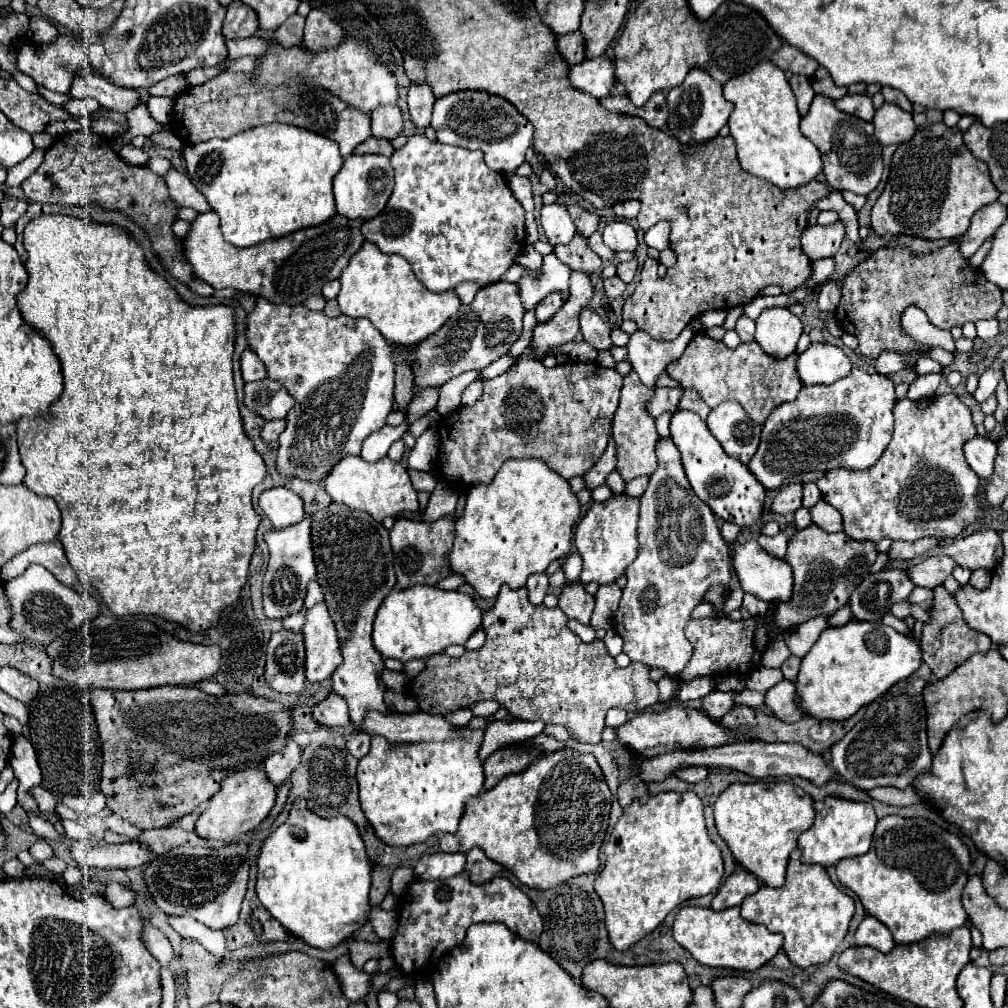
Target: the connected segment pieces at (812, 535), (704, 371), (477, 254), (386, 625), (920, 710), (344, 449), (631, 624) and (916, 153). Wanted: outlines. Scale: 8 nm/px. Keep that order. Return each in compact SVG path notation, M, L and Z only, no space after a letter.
M814 525L796 531L788 543L786 553L786 561L794 571L794 595L790 605L778 603L772 609L772 617L778 627L792 629L822 613L832 615L834 611L838 611L842 605L848 603L858 583L862 583L862 579L870 573L876 557L876 543L870 541L852 541L844 535L830 535Z
M696 333L682 357L666 367L666 373L678 381L682 389L698 391L708 407L718 407L722 401L738 401L750 419L762 425L778 405L794 401L802 389L796 361L796 353L786 359L774 359L766 355L754 341L728 349L722 341L710 339L706 333Z
M426 135L408 137L406 145L394 151L390 163L396 181L394 191L384 211L374 219L364 221L362 233L366 241L376 243L384 253L404 257L412 265L416 277L436 293L454 291L462 283L486 287L500 281L500 277L516 263L516 255L526 247L526 211L514 197L508 179L498 171L490 171L480 151L442 145L430 141Z
M418 585L410 589L394 589L386 595L374 619L372 643L382 657L406 663L410 659L428 659L442 653L448 645L464 645L480 627L482 611L468 593Z
M902 681L896 683L882 699L876 699L866 709L862 721L858 721L830 751L836 773L858 789L896 787L900 791L914 785L920 773L928 773L932 767L932 755L926 743L926 711L922 701L922 689L926 681Z
M262 297L256 301L256 309L248 315L248 343L268 367L268 377L280 381L296 399L294 407L286 415L288 425L278 439L280 447L276 463L278 471L288 479L300 477L306 481L322 481L340 457L358 455L362 441L370 433L382 429L392 411L396 359L410 369L418 367L412 349L384 339L368 319L352 319L344 315L330 319L324 313L308 311L304 305L276 305Z
M660 439L656 447L656 455L658 455L658 469L650 475L648 489L640 497L640 523L638 523L640 549L636 561L626 571L628 583L622 591L620 607L614 619L616 623L614 629L624 639L624 653L632 661L646 663L652 669L662 669L670 677L676 677L692 657L692 645L684 637L684 627L692 619L692 611L704 601L706 591L712 585L716 583L724 587L730 585L732 563L730 563L730 547L720 535L714 513L706 503L702 503L694 495L684 475L676 445L670 439Z
M934 123L894 151L890 181L872 207L872 229L878 235L918 235L926 239L954 239L968 231L972 215L996 201L1000 191L994 187L986 163L978 161L964 147L962 131L944 123Z

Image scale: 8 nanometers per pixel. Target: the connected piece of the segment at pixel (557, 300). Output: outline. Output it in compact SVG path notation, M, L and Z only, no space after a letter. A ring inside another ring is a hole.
M558 291L558 293L550 293L546 295L538 305L536 305L536 319L540 323L546 323L550 317L554 317L556 311L560 311L560 307L566 303L568 299L568 291Z

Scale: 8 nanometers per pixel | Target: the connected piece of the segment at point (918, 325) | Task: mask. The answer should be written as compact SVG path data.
M908 307L902 313L902 321L900 321L902 333L908 335L910 339L914 339L914 343L924 345L928 349L944 349L944 351L954 351L954 339L950 335L950 331L942 331L934 325L928 323L928 317L918 309L918 307Z

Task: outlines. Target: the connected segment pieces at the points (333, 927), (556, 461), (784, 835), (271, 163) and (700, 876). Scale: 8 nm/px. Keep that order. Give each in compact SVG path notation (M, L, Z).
M296 799L290 807L286 823L282 823L278 829L274 829L260 845L258 855L258 879L256 879L256 895L260 903L266 907L266 911L282 923L282 927L302 939L304 943L318 947L318 949L332 949L338 943L352 937L358 925L366 921L370 903L368 903L368 891L370 891L370 873L372 863L366 855L362 837L358 833L358 827L344 815L324 819L314 815L304 799Z
M530 355L520 357L506 373L484 381L484 393L472 407L456 407L452 415L442 417L436 425L440 435L440 453L436 473L446 483L460 485L462 491L476 483L490 483L502 463L510 457L536 457L546 461L564 479L584 475L604 453L614 411L620 401L622 375L598 363L566 361L546 369Z
M732 783L714 803L714 819L720 837L728 843L734 859L754 873L768 887L782 887L788 867L788 855L798 847L798 835L814 823L812 797L794 783Z
M264 125L230 139L210 139L184 149L186 169L194 187L220 217L228 243L252 247L298 229L328 221L334 213L332 179L342 167L338 145L294 125Z
M658 793L648 799L648 803L630 803L624 809L622 817L614 825L610 841L604 849L606 865L598 873L594 889L600 895L606 911L606 927L610 943L618 951L626 951L630 945L652 933L664 917L680 903L690 897L702 897L720 887L724 875L724 863L720 847L708 837L706 823L704 823L704 809L702 801L696 793Z

